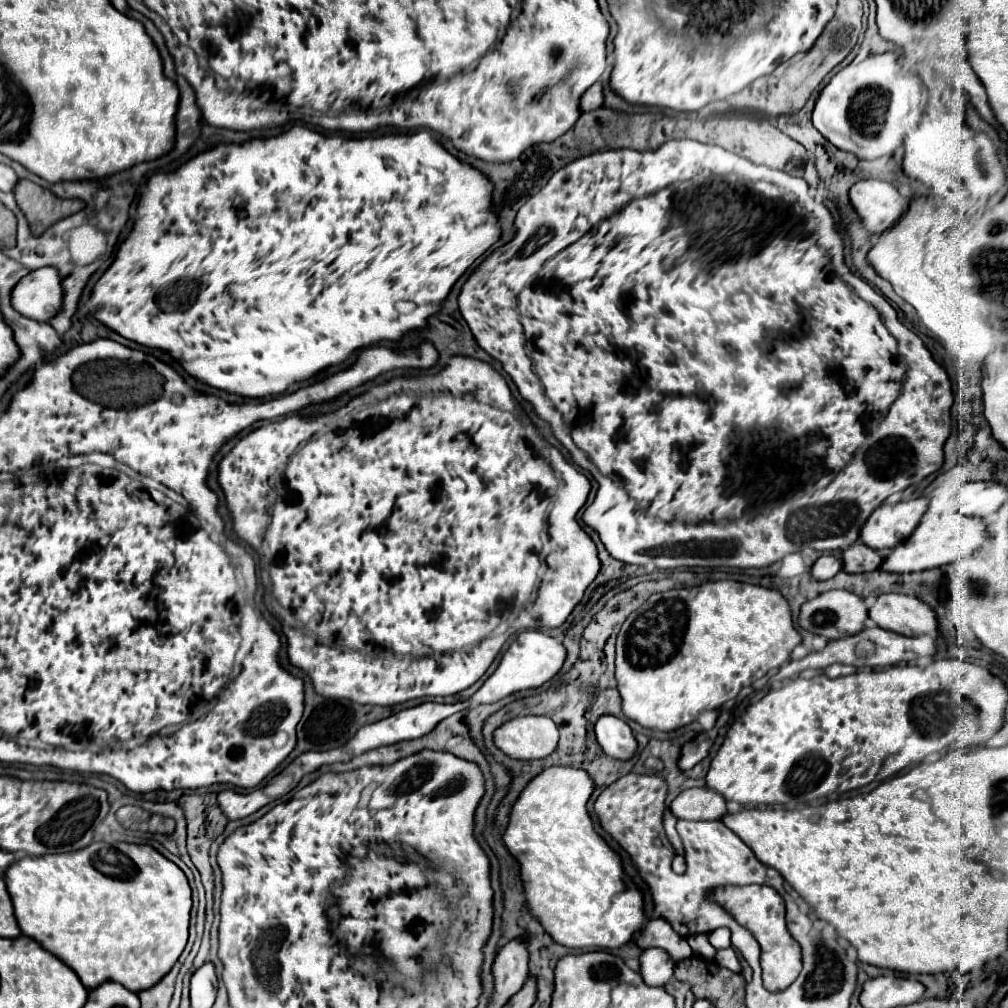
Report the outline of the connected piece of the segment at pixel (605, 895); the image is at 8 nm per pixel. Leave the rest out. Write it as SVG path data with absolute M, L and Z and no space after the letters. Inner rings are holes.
M547 767L517 797L511 807L509 823L503 831L503 843L517 859L527 911L541 923L541 927L571 949L617 949L629 941L645 923L643 897L637 889L627 889L623 883L623 867L619 855L597 835L591 817L587 815L587 801L593 793L593 781L583 769L575 767Z

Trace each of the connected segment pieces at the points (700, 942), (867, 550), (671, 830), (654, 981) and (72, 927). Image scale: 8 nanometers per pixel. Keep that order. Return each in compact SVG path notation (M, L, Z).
M693 935L687 939L689 947L693 949L695 955L701 955L705 959L713 959L715 955L715 947L711 947L711 943L707 941L707 935Z
M857 541L853 547L841 553L841 559L845 563L847 573L865 573L865 571L879 569L885 557L879 551Z
M665 807L665 811L663 811L663 827L665 827L665 833L667 833L671 845L675 847L675 853L677 855L683 855L683 845L681 845L681 839L677 835L677 831L675 831L675 823L677 823L677 817L669 811L669 807Z
M645 949L639 957L641 977L647 985L663 987L673 975L673 959L661 949Z
M91 843L89 847L85 847L81 851L73 851L73 853L23 857L21 861L13 863L7 869L5 883L7 883L9 895L13 899L15 917L21 927L21 933L35 939L39 945L43 945L47 951L51 951L55 957L59 957L63 963L67 963L67 967L71 967L79 975L81 983L87 989L95 989L99 983L105 983L105 981L115 981L115 983L123 983L129 991L135 991L135 993L145 991L147 987L153 987L155 983L159 983L159 979L163 979L163 975L167 975L167 971L175 965L175 961L179 959L179 955L183 953L183 949L187 945L187 929L189 929L189 913L191 913L191 887L187 883L185 873L173 861L165 859L159 851L155 851L151 845Z

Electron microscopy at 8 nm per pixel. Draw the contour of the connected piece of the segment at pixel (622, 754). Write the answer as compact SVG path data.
M601 715L597 719L595 737L601 749L613 759L631 759L637 751L637 741L629 725L615 715Z

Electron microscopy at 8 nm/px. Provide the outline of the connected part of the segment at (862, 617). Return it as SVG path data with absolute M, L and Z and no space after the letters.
M827 591L801 607L799 627L827 639L845 639L865 629L869 609L863 597L849 591Z

